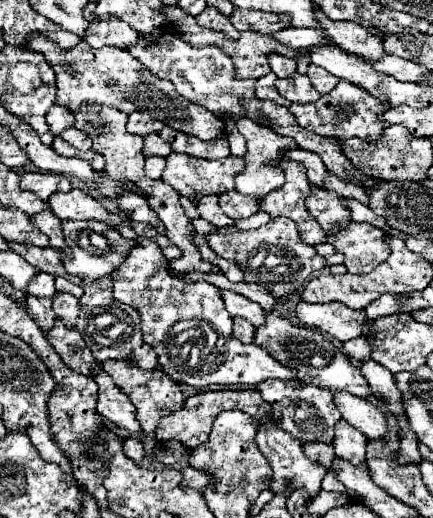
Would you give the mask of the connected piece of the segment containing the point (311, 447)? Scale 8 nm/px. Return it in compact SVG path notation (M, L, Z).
M306 442L304 452L306 452L306 456L310 456L312 460L318 460L326 468L330 468L330 460L334 460L334 456L336 456L334 446L328 442Z

